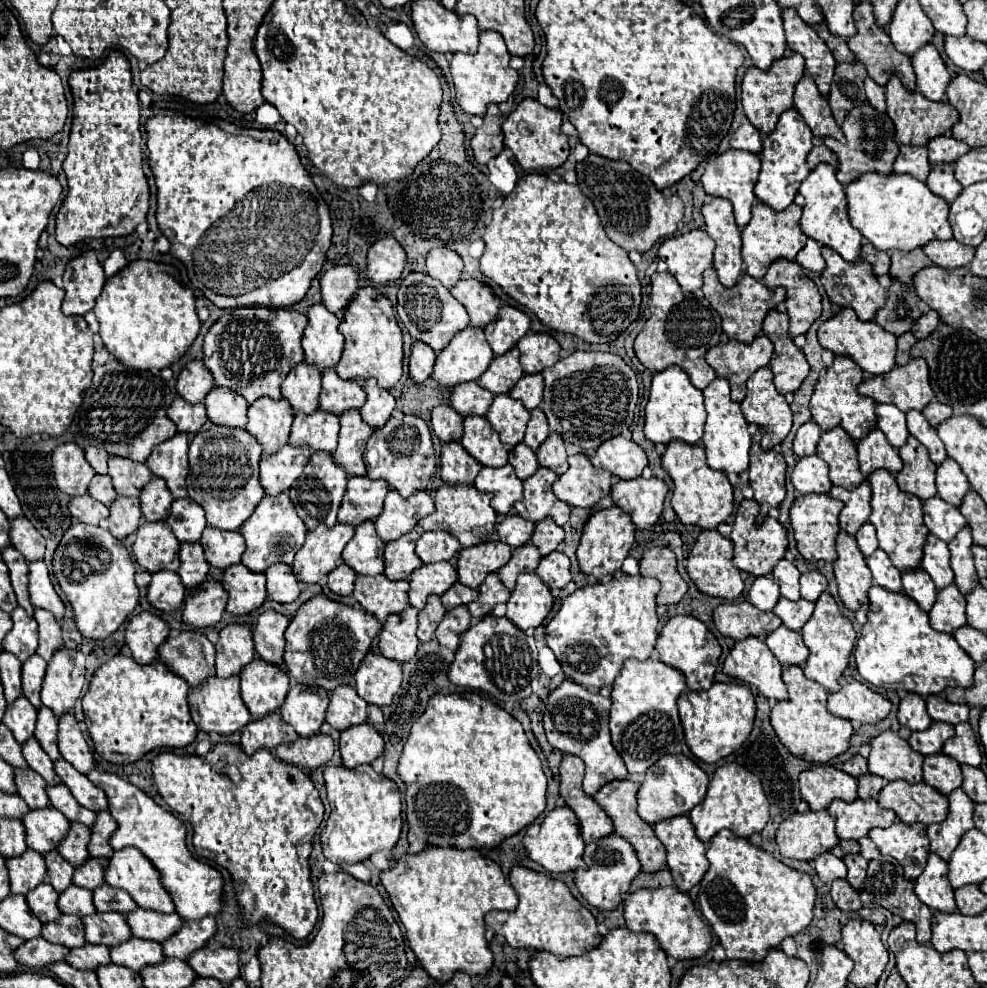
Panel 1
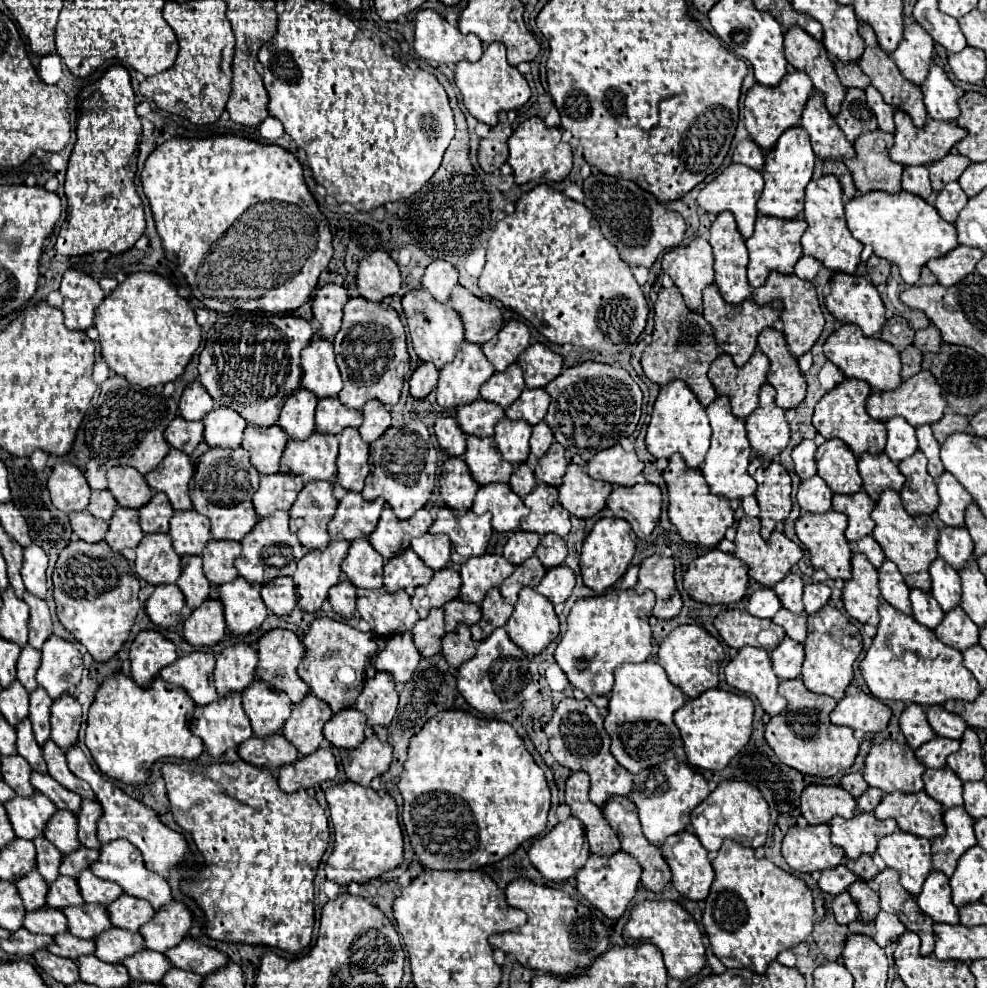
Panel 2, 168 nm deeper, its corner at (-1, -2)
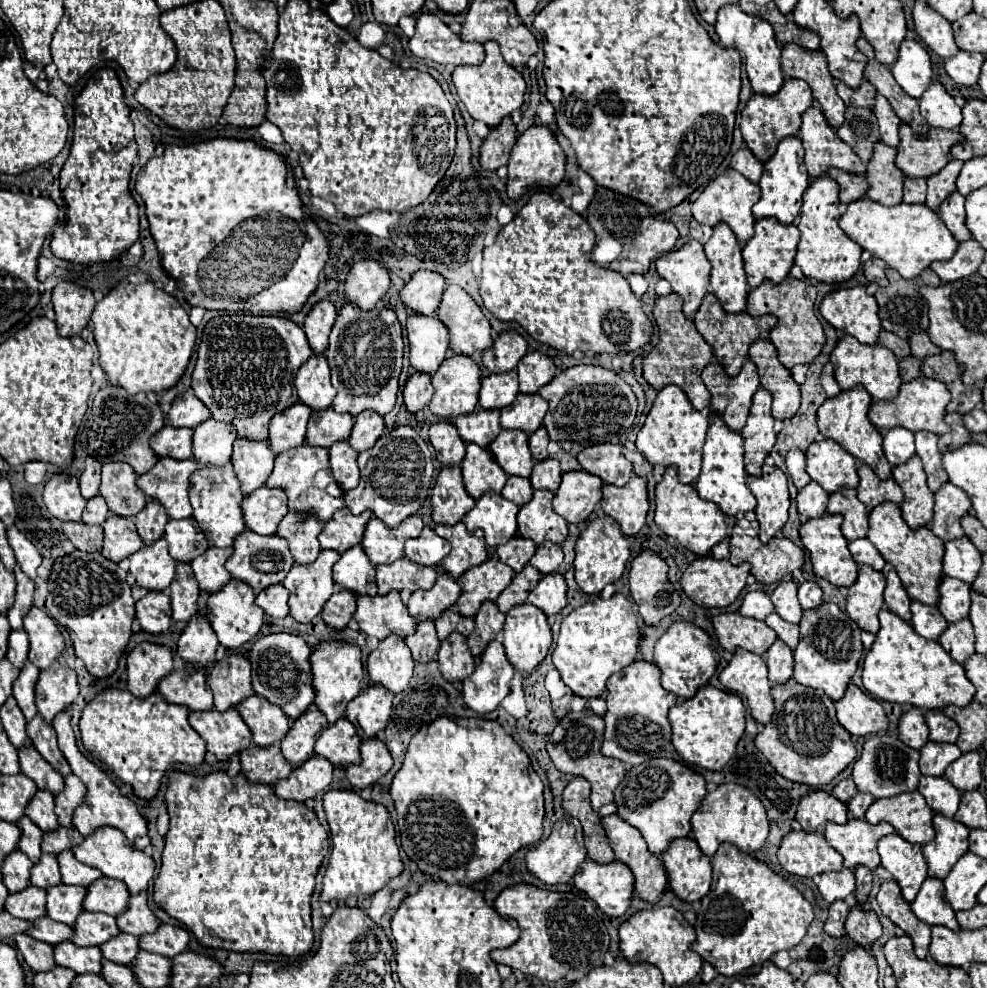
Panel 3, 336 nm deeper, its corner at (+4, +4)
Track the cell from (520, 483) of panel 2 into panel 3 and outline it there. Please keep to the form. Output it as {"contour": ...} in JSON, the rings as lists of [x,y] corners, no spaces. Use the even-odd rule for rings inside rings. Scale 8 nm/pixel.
{"contour":[[[509,476],[505,488],[501,490],[501,496],[511,500],[517,506],[523,506],[525,502],[529,502],[529,498],[533,496],[533,488],[531,482],[527,478],[517,478],[517,476]]]}

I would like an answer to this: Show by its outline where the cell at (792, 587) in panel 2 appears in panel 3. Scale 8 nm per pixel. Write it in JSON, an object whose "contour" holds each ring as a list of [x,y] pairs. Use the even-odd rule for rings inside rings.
{"contour":[[[783,580],[777,584],[775,592],[771,594],[771,602],[775,606],[775,612],[791,624],[799,624],[801,620],[801,606],[797,600],[797,584],[793,580]]]}

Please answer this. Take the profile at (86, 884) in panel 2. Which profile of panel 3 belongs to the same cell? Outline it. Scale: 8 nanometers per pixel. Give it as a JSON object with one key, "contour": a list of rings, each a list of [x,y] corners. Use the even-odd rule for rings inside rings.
{"contour":[[[63,850],[57,856],[59,864],[61,864],[61,882],[63,884],[79,884],[79,886],[89,886],[93,880],[101,878],[103,874],[97,868],[89,868],[85,864],[81,864],[79,860],[75,860],[71,850]]]}

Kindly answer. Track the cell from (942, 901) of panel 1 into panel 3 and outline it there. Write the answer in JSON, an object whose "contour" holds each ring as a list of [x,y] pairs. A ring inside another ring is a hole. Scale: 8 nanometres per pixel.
{"contour":[[[927,878],[915,898],[915,902],[911,904],[913,914],[929,924],[929,926],[947,926],[949,930],[961,930],[957,920],[955,920],[955,912],[949,906],[949,902],[945,902],[945,888],[943,888],[943,880],[937,878]]]}

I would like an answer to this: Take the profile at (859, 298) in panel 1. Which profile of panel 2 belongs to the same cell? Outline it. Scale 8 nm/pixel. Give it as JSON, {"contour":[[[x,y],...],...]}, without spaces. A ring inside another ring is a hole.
{"contour":[[[834,272],[832,280],[830,280],[830,294],[826,296],[824,304],[834,318],[838,318],[844,324],[860,326],[866,336],[880,334],[880,330],[886,322],[886,308],[880,300],[880,294],[878,294],[876,286],[870,280],[866,280],[864,276],[854,276],[854,274],[842,276],[842,272],[840,274]]]}

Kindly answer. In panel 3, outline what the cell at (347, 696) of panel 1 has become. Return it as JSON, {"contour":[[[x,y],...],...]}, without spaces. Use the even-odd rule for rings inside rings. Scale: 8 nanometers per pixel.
{"contour":[[[341,718],[339,722],[331,724],[317,740],[315,744],[315,754],[327,758],[333,766],[351,766],[361,762],[359,754],[359,736],[355,732],[355,726],[347,720]]]}

